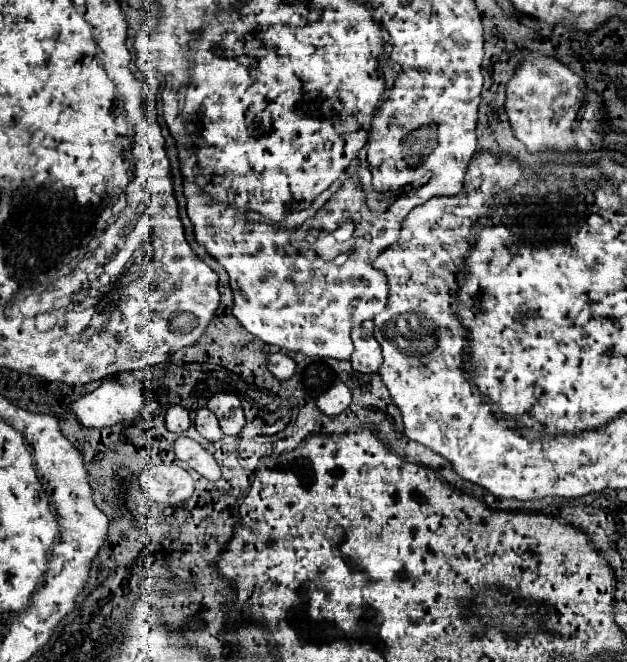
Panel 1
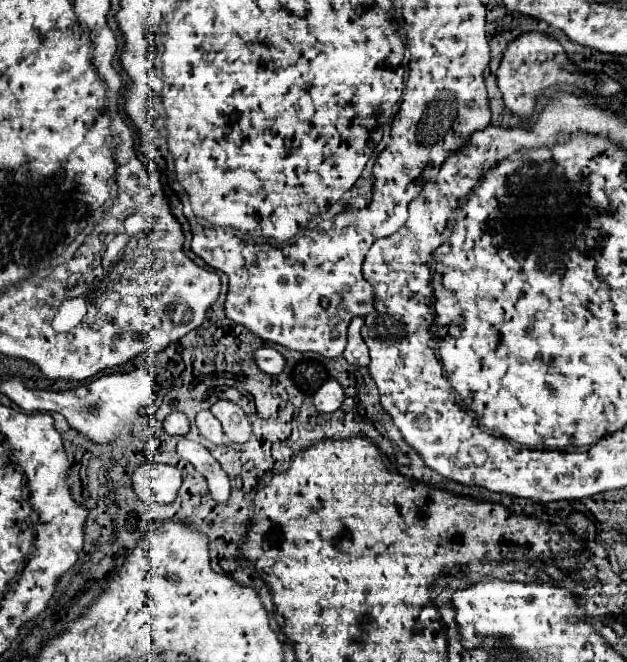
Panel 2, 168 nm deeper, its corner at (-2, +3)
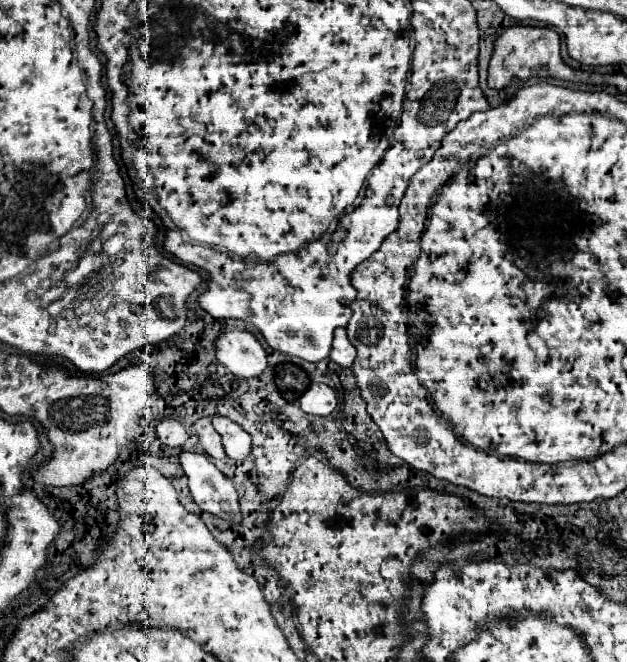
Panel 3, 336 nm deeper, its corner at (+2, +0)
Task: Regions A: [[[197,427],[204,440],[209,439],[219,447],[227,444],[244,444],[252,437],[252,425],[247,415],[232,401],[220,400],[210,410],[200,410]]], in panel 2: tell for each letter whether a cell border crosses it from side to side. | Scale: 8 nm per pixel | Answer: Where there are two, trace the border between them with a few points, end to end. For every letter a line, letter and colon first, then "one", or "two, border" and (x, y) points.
A: two, border (210, 409), (210, 412), (219, 422), (228, 443)

